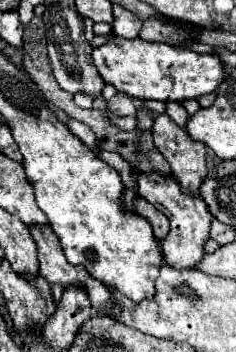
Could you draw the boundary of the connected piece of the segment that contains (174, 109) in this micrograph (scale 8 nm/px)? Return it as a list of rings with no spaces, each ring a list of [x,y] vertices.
[[[179,102],[166,103],[165,113],[180,127],[184,127],[189,118],[186,109]]]

